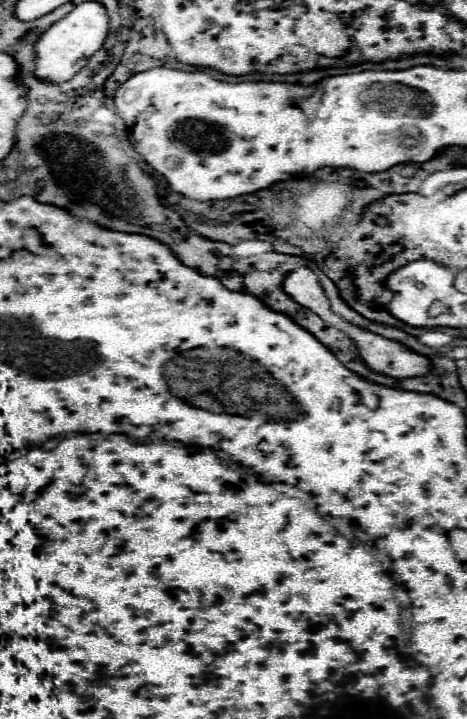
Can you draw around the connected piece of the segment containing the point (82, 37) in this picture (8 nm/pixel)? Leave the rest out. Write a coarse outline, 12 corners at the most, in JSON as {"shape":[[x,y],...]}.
{"shape":[[83,2],[39,36],[35,74],[69,80],[103,46],[109,16]]}

